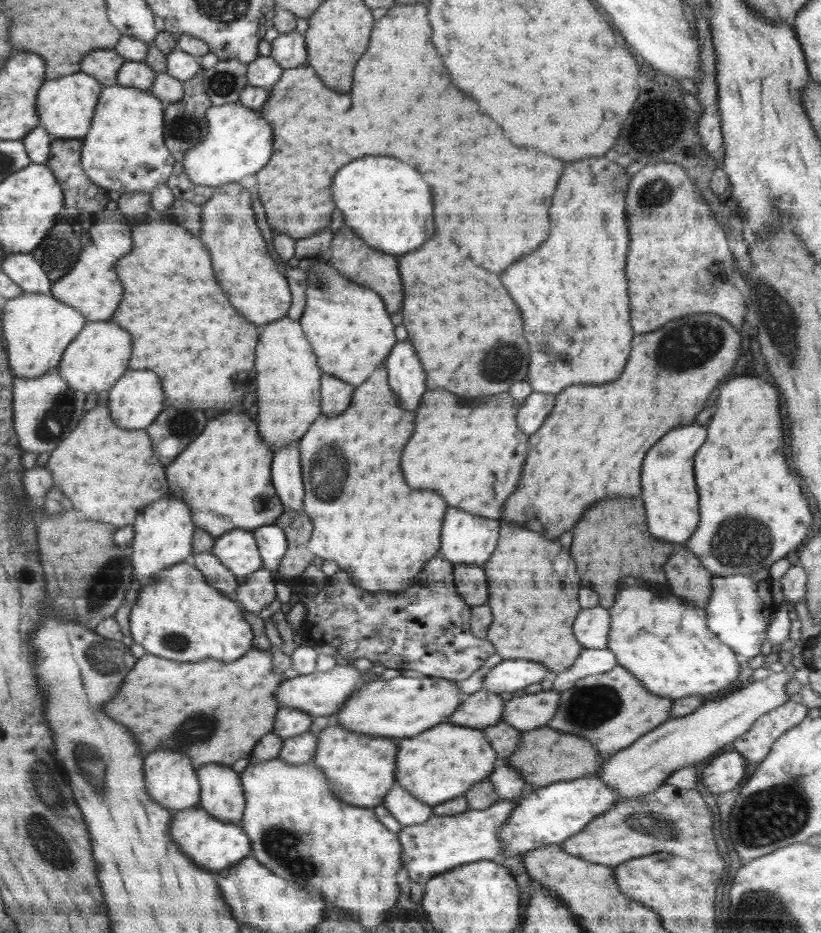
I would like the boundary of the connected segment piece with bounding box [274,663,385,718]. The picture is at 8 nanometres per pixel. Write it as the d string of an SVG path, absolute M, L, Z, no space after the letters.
M336 663L331 670L314 671L307 675L298 675L295 678L286 679L282 682L274 696L276 701L280 703L281 707L290 707L291 709L300 709L312 716L326 716L332 717L332 714L336 714L344 704L346 700L352 696L352 693L356 690L360 690L362 686L366 686L368 682L378 680L385 668L380 664L375 664L372 667L372 671L364 673L357 669L352 663L342 666Z

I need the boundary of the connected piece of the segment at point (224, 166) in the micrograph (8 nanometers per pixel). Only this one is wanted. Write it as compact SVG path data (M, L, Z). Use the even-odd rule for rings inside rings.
M238 101L235 103L211 105L206 112L208 134L186 152L182 165L190 182L197 185L219 187L228 182L239 181L241 178L257 173L266 166L274 148L274 130L272 125L258 115L258 111L250 109Z

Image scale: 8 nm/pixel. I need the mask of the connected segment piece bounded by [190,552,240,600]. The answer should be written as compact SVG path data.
M202 552L192 554L190 560L198 570L202 571L210 586L228 598L236 600L236 590L240 584L234 573L226 568L218 557L215 557L212 552Z

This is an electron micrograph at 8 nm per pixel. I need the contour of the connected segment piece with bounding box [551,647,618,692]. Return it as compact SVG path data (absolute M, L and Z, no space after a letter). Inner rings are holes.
M582 649L574 663L558 673L553 680L554 691L562 692L572 688L576 680L590 676L590 674L600 674L600 672L610 672L614 666L618 666L616 655L608 649Z

